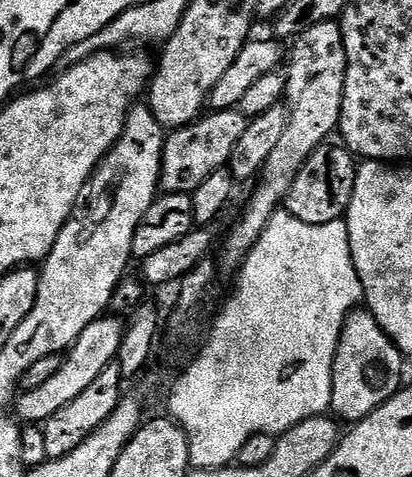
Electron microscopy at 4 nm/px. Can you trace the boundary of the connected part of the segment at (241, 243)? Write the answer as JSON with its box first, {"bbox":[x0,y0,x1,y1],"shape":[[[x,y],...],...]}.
{"bbox":[224,22,346,273],"shape":[[[339,22],[319,23],[297,35],[291,44],[286,59],[288,94],[286,104],[289,109],[289,124],[282,134],[282,141],[266,161],[259,176],[256,193],[248,205],[244,217],[237,223],[232,233],[227,235],[228,245],[224,251],[224,267],[233,273],[244,266],[248,254],[258,245],[276,212],[281,210],[290,189],[298,177],[304,163],[319,147],[329,142],[328,134],[340,125],[342,97],[346,85],[346,41]]]}

